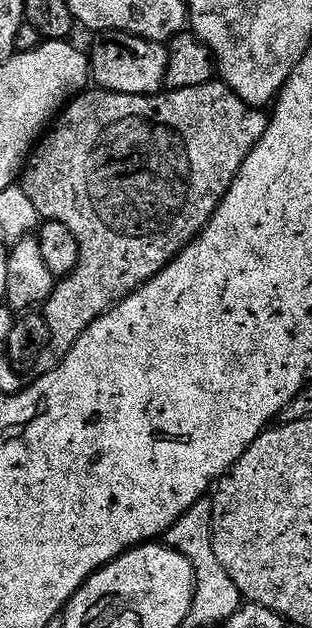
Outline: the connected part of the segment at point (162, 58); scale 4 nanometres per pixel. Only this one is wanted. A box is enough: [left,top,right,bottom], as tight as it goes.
[88,32,168,96]

